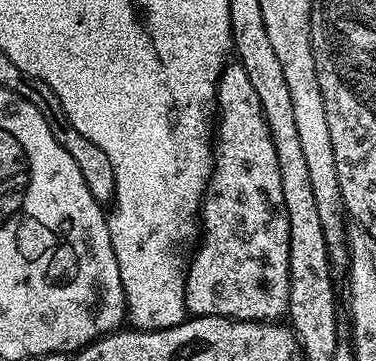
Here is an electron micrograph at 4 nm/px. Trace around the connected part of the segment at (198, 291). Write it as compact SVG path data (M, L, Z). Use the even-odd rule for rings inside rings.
M238 62L227 63L218 80L216 97L216 143L214 170L206 184L206 193L200 205L200 239L190 264L185 269L186 311L191 317L223 316L229 320L261 320L274 322L287 311L289 290L284 286L284 254L289 250L289 220L278 220L278 212L270 212L266 220L266 168L270 168L273 148L269 127L263 116L248 74Z

